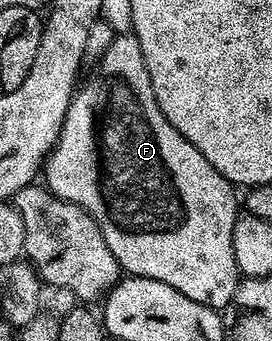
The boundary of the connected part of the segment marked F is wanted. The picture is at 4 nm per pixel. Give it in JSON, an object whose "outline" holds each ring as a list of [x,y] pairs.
{"outline":[[[136,35],[114,36],[111,47],[107,47],[94,69],[97,70],[90,75],[89,82],[84,82],[69,101],[57,143],[45,159],[44,184],[52,196],[75,203],[95,218],[103,239],[107,239],[107,247],[111,247],[111,255],[115,255],[126,274],[159,279],[167,287],[183,291],[195,303],[224,310],[231,303],[239,280],[233,242],[239,212],[238,190],[159,111],[143,63],[143,47],[139,47]]]}

